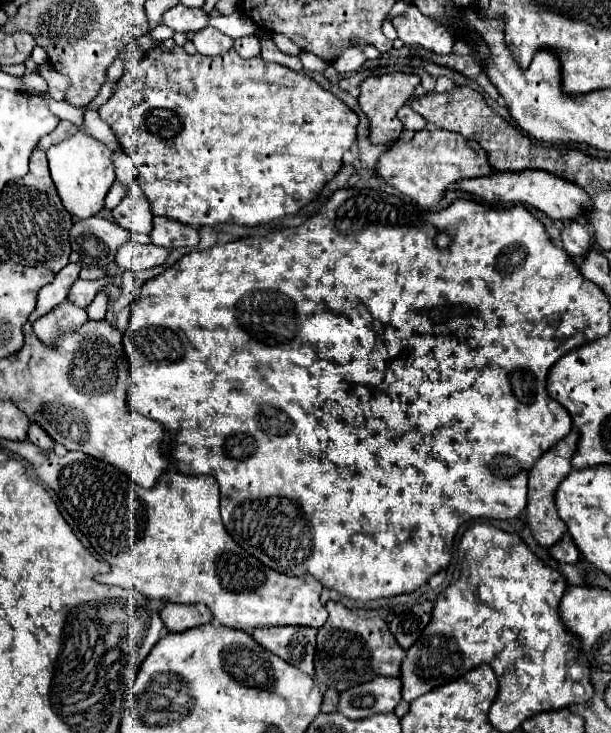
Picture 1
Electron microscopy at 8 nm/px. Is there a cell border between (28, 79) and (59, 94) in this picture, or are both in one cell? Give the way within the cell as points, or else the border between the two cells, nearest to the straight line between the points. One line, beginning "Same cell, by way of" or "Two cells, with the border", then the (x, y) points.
Two cells, with the border (36, 73), (40, 74), (40, 76), (42, 76), (42, 78), (46, 80), (48, 84), (47, 92)

